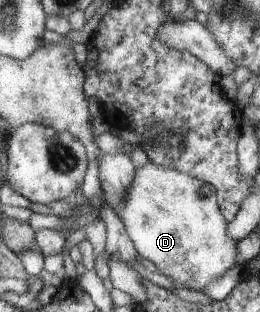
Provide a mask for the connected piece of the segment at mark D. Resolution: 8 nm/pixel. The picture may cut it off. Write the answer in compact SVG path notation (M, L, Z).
M148 160L142 168L136 170L132 187L128 188L124 201L115 213L121 219L139 256L154 263L165 276L170 276L175 282L193 291L200 291L238 264L238 242L230 236L229 222L220 208L218 189L177 168Z

